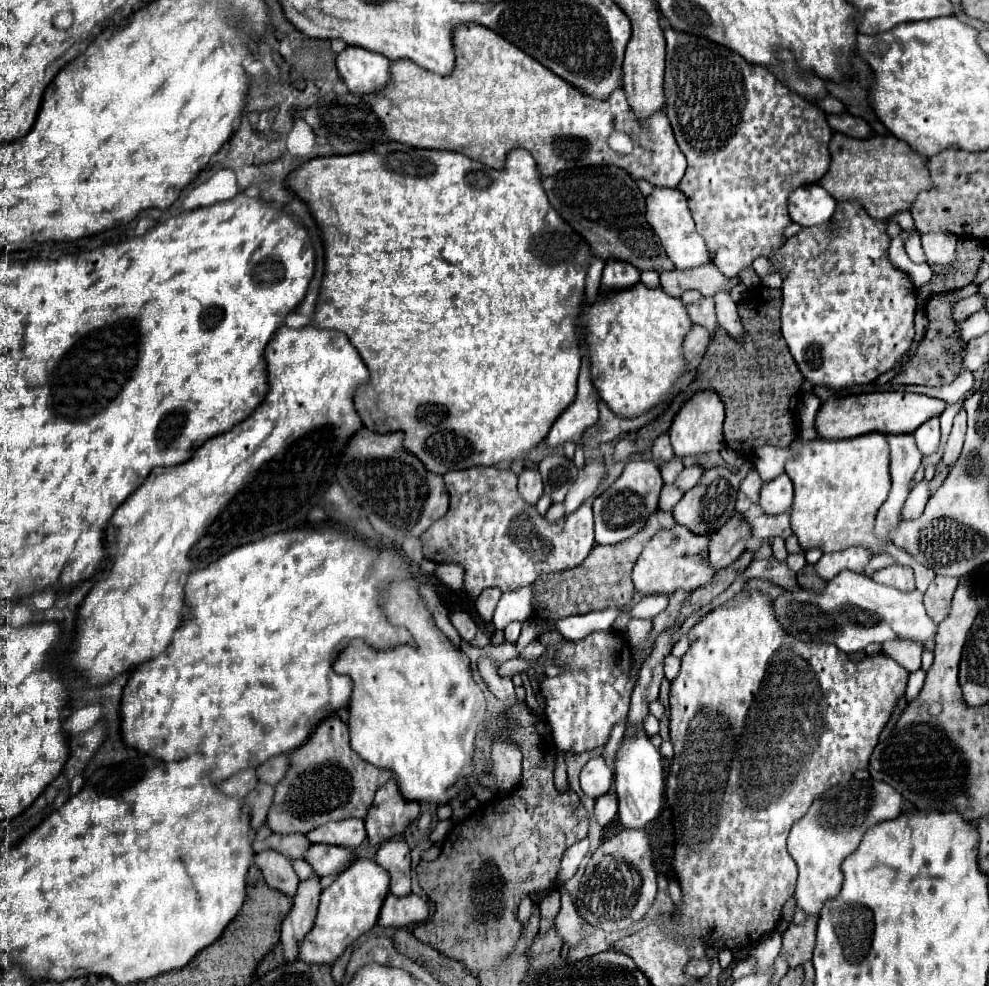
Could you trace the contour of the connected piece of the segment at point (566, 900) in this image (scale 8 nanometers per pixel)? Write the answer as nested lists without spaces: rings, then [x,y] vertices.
[[[560,886],[560,894],[562,894],[562,908],[556,916],[556,930],[562,936],[564,944],[574,946],[578,944],[578,940],[582,938],[582,926],[580,926],[580,918],[576,914],[576,908],[572,904],[572,896],[570,892]]]

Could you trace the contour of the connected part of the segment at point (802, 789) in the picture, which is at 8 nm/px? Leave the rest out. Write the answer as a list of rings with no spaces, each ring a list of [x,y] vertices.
[[[742,590],[730,602],[720,608],[714,608],[708,616],[704,616],[690,632],[690,648],[682,656],[680,674],[672,680],[670,688],[670,740],[674,744],[674,758],[670,766],[670,774],[666,780],[666,800],[674,814],[674,834],[676,834],[676,850],[674,850],[674,870],[678,874],[678,882],[682,888],[682,910],[674,912],[674,934],[680,938],[722,938],[728,948],[736,946],[754,946],[760,936],[768,934],[776,928],[780,920],[780,910],[784,902],[794,894],[796,888],[796,864],[788,854],[786,840],[794,822],[798,822],[806,808],[810,808],[812,800],[822,796],[826,788],[844,784],[852,778],[854,770],[866,768],[868,758],[878,744],[878,736],[886,726],[896,702],[902,698],[906,690],[906,682],[910,672],[904,670],[898,662],[894,662],[888,654],[878,654],[874,658],[864,658],[860,662],[848,660],[846,654],[838,652],[834,644],[802,642],[790,636],[778,618],[774,616],[772,598],[764,596],[760,590]]]

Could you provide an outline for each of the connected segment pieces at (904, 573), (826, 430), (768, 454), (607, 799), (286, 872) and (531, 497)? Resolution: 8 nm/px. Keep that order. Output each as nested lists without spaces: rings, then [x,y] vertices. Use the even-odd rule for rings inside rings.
[[[900,564],[886,566],[886,568],[878,570],[878,572],[874,572],[872,578],[874,578],[878,584],[886,584],[886,586],[892,586],[892,588],[902,590],[902,592],[910,592],[910,590],[916,588],[912,568],[900,566]]]
[[[872,392],[872,394],[858,394],[848,398],[830,398],[820,406],[820,412],[816,416],[816,430],[818,438],[826,440],[844,440],[844,438],[856,438],[872,432],[880,434],[912,434],[920,424],[924,424],[930,418],[940,416],[946,410],[946,402],[914,394],[914,392]]]
[[[762,446],[758,448],[758,452],[754,454],[754,466],[762,478],[762,482],[770,482],[774,478],[778,478],[780,474],[784,474],[784,466],[786,462],[792,458],[790,448],[778,448],[778,446]]]
[[[604,794],[602,798],[596,798],[596,806],[594,806],[594,816],[596,822],[600,826],[606,826],[618,812],[618,800],[612,794]]]
[[[268,850],[268,852],[260,852],[256,854],[256,864],[264,874],[264,880],[268,882],[270,888],[280,890],[286,896],[296,896],[298,890],[298,876],[290,864],[288,858],[284,858],[280,852],[276,850]]]
[[[524,470],[518,476],[518,492],[526,500],[526,504],[536,506],[536,500],[542,496],[542,478],[538,470]]]

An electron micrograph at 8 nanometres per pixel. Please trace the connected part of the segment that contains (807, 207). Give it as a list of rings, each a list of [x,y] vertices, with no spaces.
[[[806,184],[808,188],[798,188],[796,192],[790,194],[788,198],[788,212],[790,218],[800,224],[800,226],[826,226],[830,224],[834,210],[836,210],[836,200],[824,192],[824,188],[810,188],[818,184]]]

